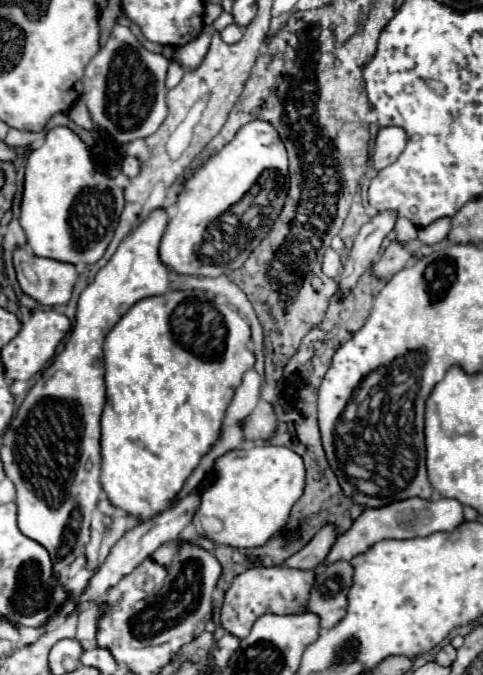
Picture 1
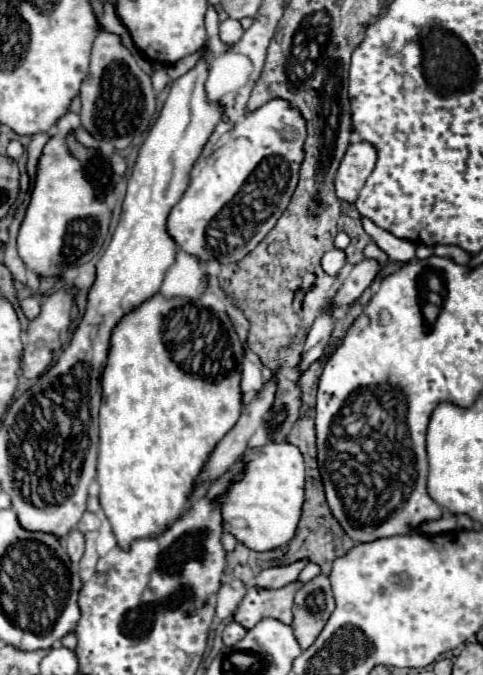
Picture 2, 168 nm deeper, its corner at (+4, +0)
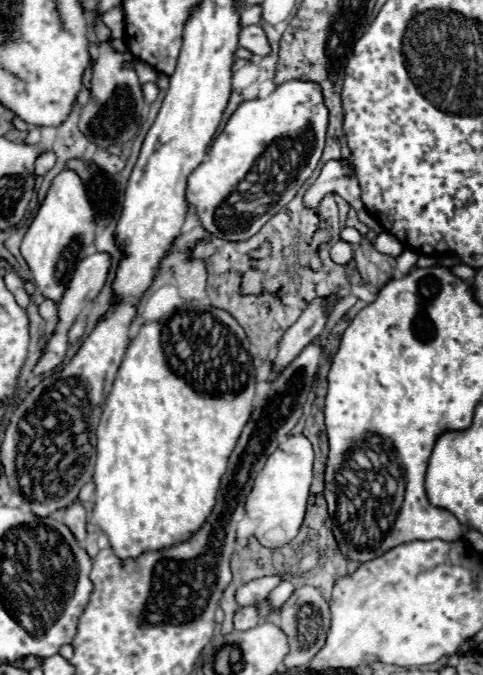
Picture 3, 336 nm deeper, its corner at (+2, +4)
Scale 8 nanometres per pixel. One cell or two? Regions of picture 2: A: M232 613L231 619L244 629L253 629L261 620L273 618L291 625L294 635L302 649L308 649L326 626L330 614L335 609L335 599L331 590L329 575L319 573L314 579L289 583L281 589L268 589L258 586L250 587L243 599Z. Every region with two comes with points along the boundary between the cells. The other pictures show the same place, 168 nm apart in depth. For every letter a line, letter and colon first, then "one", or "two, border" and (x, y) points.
A: two, border (303, 582), (293, 599), (291, 624)

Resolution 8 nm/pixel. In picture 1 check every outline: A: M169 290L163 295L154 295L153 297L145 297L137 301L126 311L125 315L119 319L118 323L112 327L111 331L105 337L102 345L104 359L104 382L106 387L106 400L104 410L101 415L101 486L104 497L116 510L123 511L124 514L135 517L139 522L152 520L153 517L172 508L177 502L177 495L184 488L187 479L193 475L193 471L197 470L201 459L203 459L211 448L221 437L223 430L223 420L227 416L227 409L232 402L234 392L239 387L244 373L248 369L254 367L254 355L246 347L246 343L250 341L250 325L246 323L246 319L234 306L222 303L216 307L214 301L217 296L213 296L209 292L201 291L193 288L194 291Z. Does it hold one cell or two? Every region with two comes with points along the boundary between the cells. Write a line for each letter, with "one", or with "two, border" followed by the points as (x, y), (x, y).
A: one

